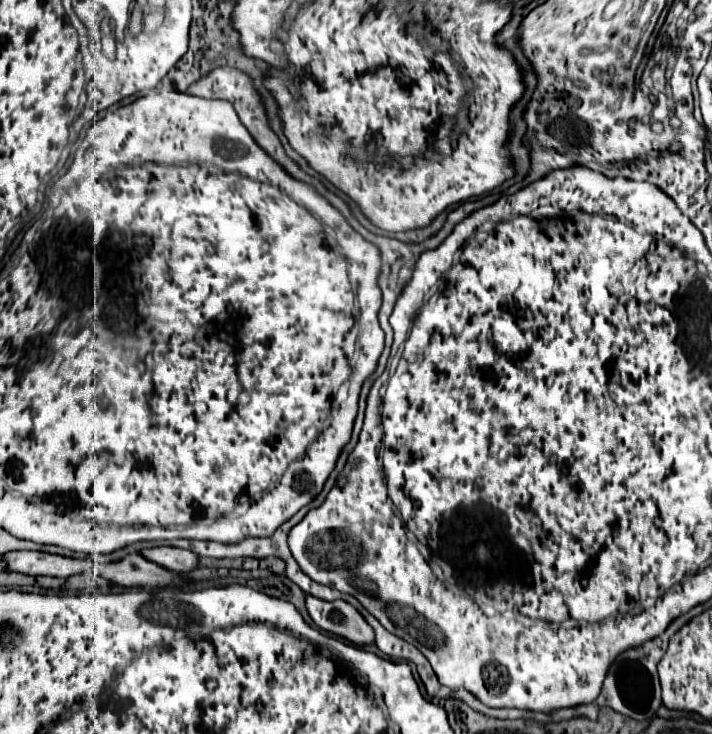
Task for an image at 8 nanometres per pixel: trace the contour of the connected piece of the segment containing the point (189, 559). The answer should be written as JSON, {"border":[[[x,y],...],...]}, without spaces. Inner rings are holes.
{"border":[[[153,547],[153,549],[143,549],[139,553],[141,557],[147,557],[147,561],[155,561],[157,565],[163,565],[163,569],[181,573],[181,571],[191,571],[197,567],[197,555],[191,551],[175,549],[175,547]]]}

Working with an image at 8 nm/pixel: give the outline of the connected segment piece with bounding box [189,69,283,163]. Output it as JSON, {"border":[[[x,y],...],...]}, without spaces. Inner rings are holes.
{"border":[[[215,69],[215,71],[211,71],[207,77],[199,79],[199,81],[189,89],[189,93],[197,95],[197,97],[203,97],[203,99],[223,99],[223,101],[229,101],[229,103],[235,107],[235,111],[237,111],[239,119],[243,121],[243,125],[247,127],[247,131],[251,133],[251,137],[255,137],[255,143],[257,143],[273,161],[283,163],[283,161],[281,161],[281,155],[283,155],[283,153],[281,153],[281,143],[279,143],[279,139],[275,137],[275,133],[269,131],[267,117],[265,117],[265,113],[263,113],[259,95],[253,91],[251,81],[249,81],[249,77],[247,77],[245,73],[241,73],[241,71],[237,71],[237,69]]]}

